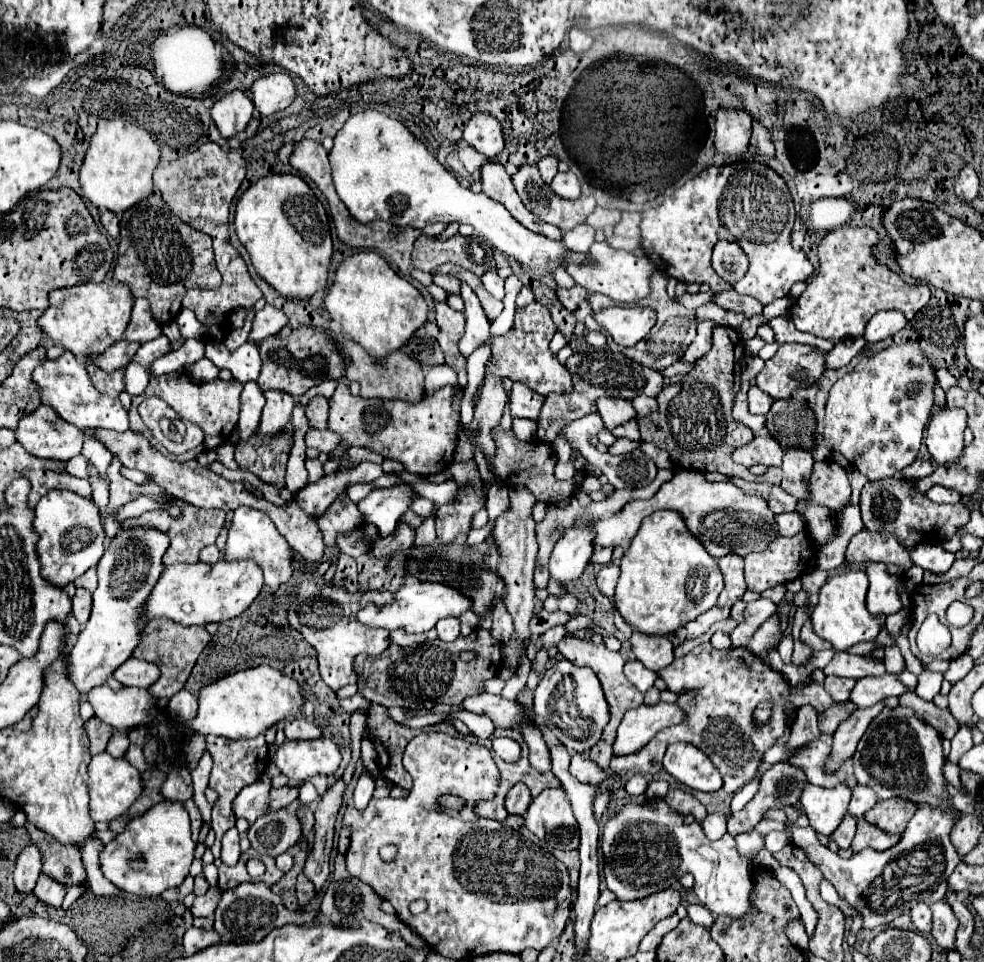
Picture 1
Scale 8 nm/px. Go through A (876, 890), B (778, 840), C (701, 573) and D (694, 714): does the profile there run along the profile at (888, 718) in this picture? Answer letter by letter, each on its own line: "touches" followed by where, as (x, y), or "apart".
A: touches (934, 806)
B: apart
C: apart
D: apart

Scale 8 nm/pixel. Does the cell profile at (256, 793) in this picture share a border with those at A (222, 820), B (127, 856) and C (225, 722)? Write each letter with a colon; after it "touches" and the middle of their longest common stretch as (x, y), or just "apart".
A: touches (240, 791)
B: apart
C: apart

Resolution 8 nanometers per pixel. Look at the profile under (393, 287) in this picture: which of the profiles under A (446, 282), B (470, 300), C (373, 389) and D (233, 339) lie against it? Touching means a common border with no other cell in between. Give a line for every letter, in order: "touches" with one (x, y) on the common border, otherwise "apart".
A: apart
B: apart
C: touches (364, 348)
D: apart

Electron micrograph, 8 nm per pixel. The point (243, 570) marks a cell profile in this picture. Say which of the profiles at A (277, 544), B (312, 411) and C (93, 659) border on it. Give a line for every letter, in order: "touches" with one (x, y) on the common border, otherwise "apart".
A: touches (250, 559)
B: apart
C: touches (150, 594)

